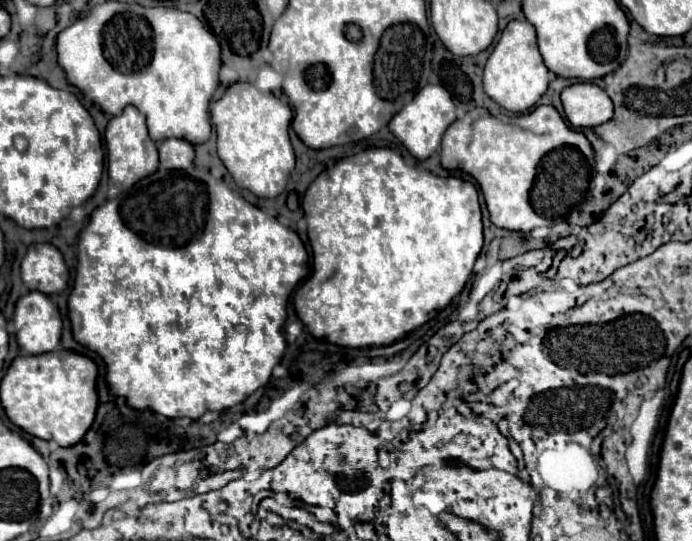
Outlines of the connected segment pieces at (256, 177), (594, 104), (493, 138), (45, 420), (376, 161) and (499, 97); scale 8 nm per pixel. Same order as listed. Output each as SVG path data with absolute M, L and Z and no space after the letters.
M233 83L219 101L211 105L211 121L217 131L217 153L239 187L249 189L257 197L277 197L283 193L291 171L295 169L295 153L289 141L289 125L293 111L273 93L263 93L251 83Z
M575 83L565 87L561 101L573 127L597 127L613 117L609 95L595 83Z
M539 105L539 107L535 107L535 109L533 109L531 113L527 113L527 115L513 115L513 117L511 117L511 115L491 115L487 109L479 109L479 107L477 107L477 109L471 109L463 119L457 119L455 123L451 123L451 127L449 127L449 129L445 131L445 135L443 135L440 148L441 165L445 167L445 169L453 171L453 161L457 163L457 169L469 173L469 175L479 183L479 187L481 187L481 191L483 191L483 197L485 197L485 203L487 203L487 209L489 209L489 213L491 213L493 225L497 225L497 227L501 227L501 229L509 229L509 231L521 231L521 233L529 233L529 231L533 231L535 227L553 225L553 223L559 221L559 219L567 219L567 215L571 213L571 209L577 207L577 205L583 201L583 197L587 195L589 181L591 181L593 171L595 171L595 155L593 155L591 143L587 141L587 137L585 137L583 133L573 131L573 129L565 123L565 119L559 115L559 111L557 111L555 107L551 107L551 105Z
M59 349L51 351L47 355L27 355L27 357L15 357L11 367L7 369L5 377L1 379L1 403L7 413L7 417L19 425L23 431L47 439L47 441L57 441L61 447L71 447L83 439L83 435L89 431L95 413L97 413L97 375L99 367L91 357Z
M385 147L365 149L325 169L305 191L301 207L309 225L313 275L299 285L293 305L313 337L341 347L391 345L433 319L461 293L483 247L475 185L409 167L397 151Z
M515 19L503 29L499 43L495 45L493 53L489 55L485 63L483 85L485 85L485 93L495 103L503 105L503 109L513 111L513 113L523 113L531 109L541 99L541 95L547 91L549 69L545 67L543 57L537 49L535 27L529 21Z

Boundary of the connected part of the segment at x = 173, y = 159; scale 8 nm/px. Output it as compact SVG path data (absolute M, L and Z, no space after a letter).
M165 139L157 143L161 167L187 169L193 165L193 145L185 139Z

